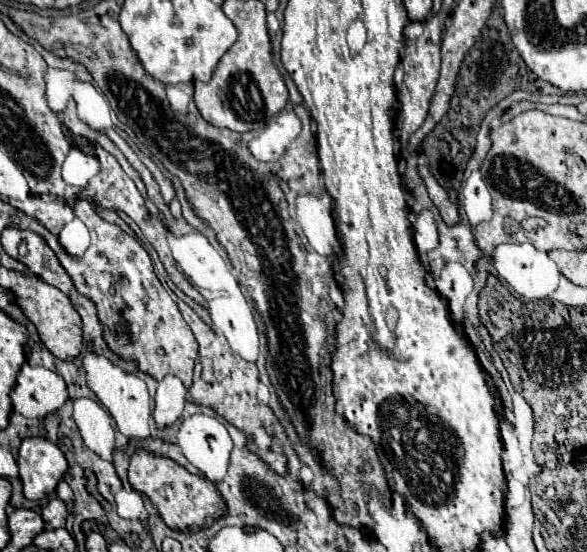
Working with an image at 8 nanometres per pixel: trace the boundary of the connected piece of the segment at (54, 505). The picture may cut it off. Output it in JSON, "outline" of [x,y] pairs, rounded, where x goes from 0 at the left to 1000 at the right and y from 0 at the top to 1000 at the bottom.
{"outline":[[[101,902],[83,906],[83,913],[73,920],[73,946],[77,946],[80,960],[107,957],[111,938],[114,938],[114,920],[111,920],[111,909]]]}

